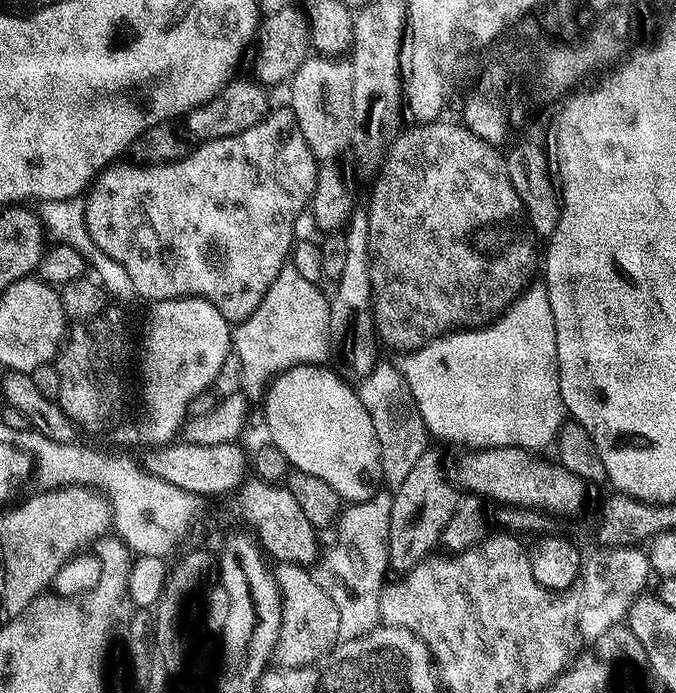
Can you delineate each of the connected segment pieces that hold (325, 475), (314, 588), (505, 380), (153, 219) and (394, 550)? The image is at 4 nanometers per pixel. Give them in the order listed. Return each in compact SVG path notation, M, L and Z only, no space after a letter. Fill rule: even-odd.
M318 364L294 366L268 385L263 404L270 442L286 454L295 471L322 478L348 504L368 501L379 491L382 458L374 422L362 406L359 391L338 373Z
M277 563L275 567L274 583L280 594L280 633L274 653L275 663L281 669L315 665L323 661L340 640L338 606L334 606L334 598L322 590L315 575L305 565Z
M533 282L525 288L518 299L512 303L507 310L497 316L491 324L483 328L471 330L457 330L443 336L437 336L435 340L423 344L417 352L407 353L403 357L402 371L406 382L410 386L410 394L414 394L414 402L422 414L422 422L428 427L429 437L440 440L454 440L462 444L469 444L467 447L472 450L481 448L526 448L529 450L544 450L544 448L555 441L559 428L566 420L562 394L558 386L558 346L556 345L556 331L554 330L554 314L550 314L550 294L543 282Z
M284 106L277 112L269 111L264 119L259 120L254 126L250 126L250 130L242 130L242 134L197 143L191 151L176 161L124 163L117 162L108 165L92 181L82 203L84 222L90 238L98 246L98 250L102 250L107 256L114 258L114 262L118 262L118 266L122 266L122 270L126 270L126 274L130 274L130 282L134 282L137 297L145 296L148 302L185 298L205 300L213 304L229 322L239 322L250 314L254 314L254 310L262 302L266 290L270 290L274 278L278 278L280 271L289 263L294 243L294 222L298 218L298 214L302 214L311 205L316 185L318 161L310 150L310 146L306 146L306 138L302 138L302 130L298 130L298 118L294 118L291 107Z
M429 450L418 458L418 463L410 470L405 481L393 491L388 558L395 569L398 567L402 572L407 571L425 559L433 551L432 546L439 543L460 499L460 492L449 484L439 454Z

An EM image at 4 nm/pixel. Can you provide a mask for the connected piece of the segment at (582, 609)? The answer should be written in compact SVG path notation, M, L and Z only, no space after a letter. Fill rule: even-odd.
M600 546L597 552L592 552L583 557L580 565L580 578L578 588L581 593L588 592L585 596L581 595L578 600L578 628L582 633L585 632L589 638L601 636L610 626L621 623L627 617L628 605L632 603L637 594L645 591L644 583L650 577L650 565L648 553L640 546Z

